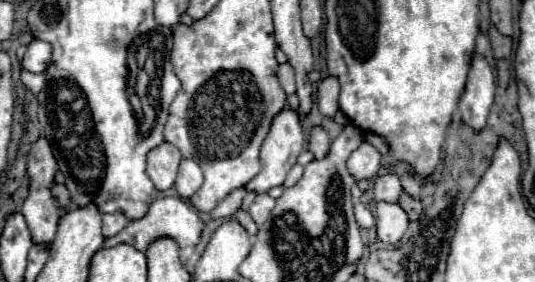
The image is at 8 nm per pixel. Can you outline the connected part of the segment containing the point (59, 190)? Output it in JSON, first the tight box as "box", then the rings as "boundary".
{"box":[51,183,71,207],"boundary":[[[53,183],[51,185],[51,195],[57,199],[57,203],[61,203],[63,207],[69,207],[71,201],[69,201],[69,191],[65,189],[65,185],[59,185],[59,183]]]}

